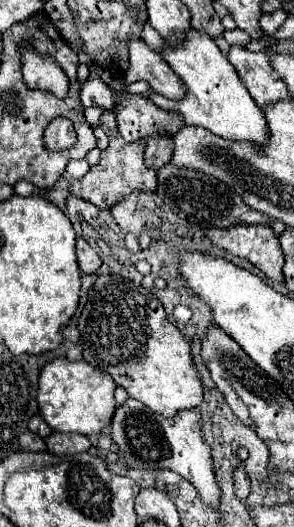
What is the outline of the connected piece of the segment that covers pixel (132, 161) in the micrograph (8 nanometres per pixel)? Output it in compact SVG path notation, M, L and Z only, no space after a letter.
M103 112L99 126L109 136L109 146L101 152L99 166L93 166L81 180L70 181L71 194L75 194L77 198L87 200L87 202L95 204L97 208L105 210L105 208L111 208L111 206L119 204L121 200L125 200L129 194L133 194L137 190L155 192L157 178L155 178L155 170L145 166L145 144L127 144L119 136L117 120L115 120L115 116L111 116L111 112Z

